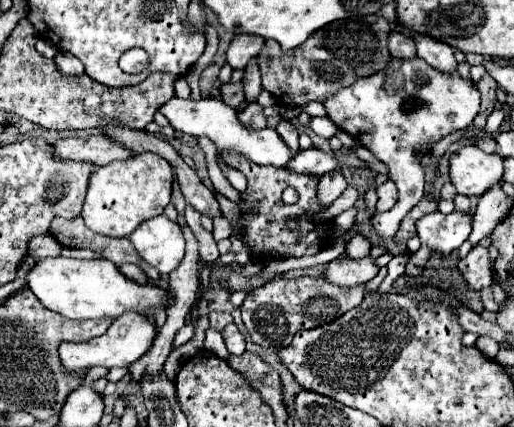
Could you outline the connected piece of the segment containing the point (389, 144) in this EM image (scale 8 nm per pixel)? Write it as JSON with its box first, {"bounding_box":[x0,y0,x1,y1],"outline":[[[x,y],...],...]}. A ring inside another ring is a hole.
{"bounding_box":[325,59,479,239],"outline":[[[393,59],[385,71],[355,81],[351,87],[337,91],[325,103],[327,117],[357,143],[367,147],[379,161],[389,167],[389,179],[397,185],[399,199],[387,213],[371,219],[381,239],[391,239],[401,219],[421,201],[425,193],[425,171],[415,149],[435,145],[445,135],[471,125],[479,113],[479,91],[459,73],[445,75],[431,69],[423,59]]]}

